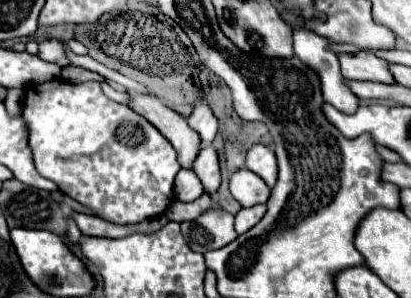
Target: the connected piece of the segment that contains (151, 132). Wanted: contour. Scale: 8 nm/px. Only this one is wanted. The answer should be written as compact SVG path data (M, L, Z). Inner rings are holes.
M53 79L49 83L31 85L25 89L23 117L29 125L29 147L39 175L57 183L63 193L97 211L105 221L117 225L141 223L163 215L175 201L173 181L181 165L175 157L173 145L147 119L105 97L99 83L87 81L75 85L63 79Z

